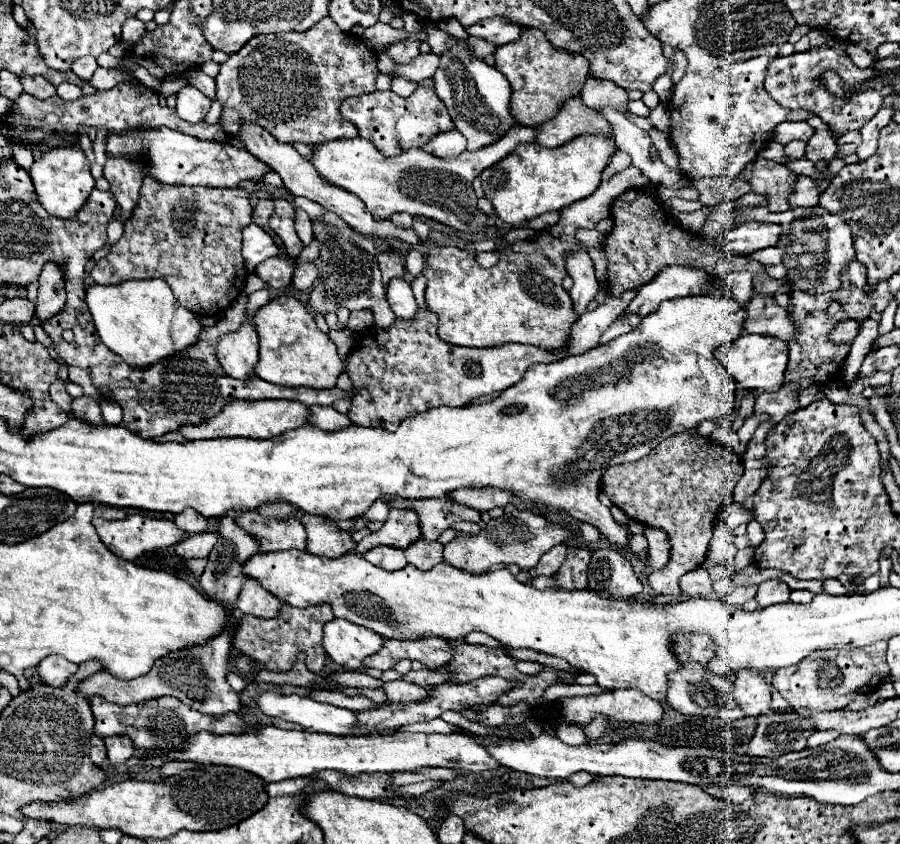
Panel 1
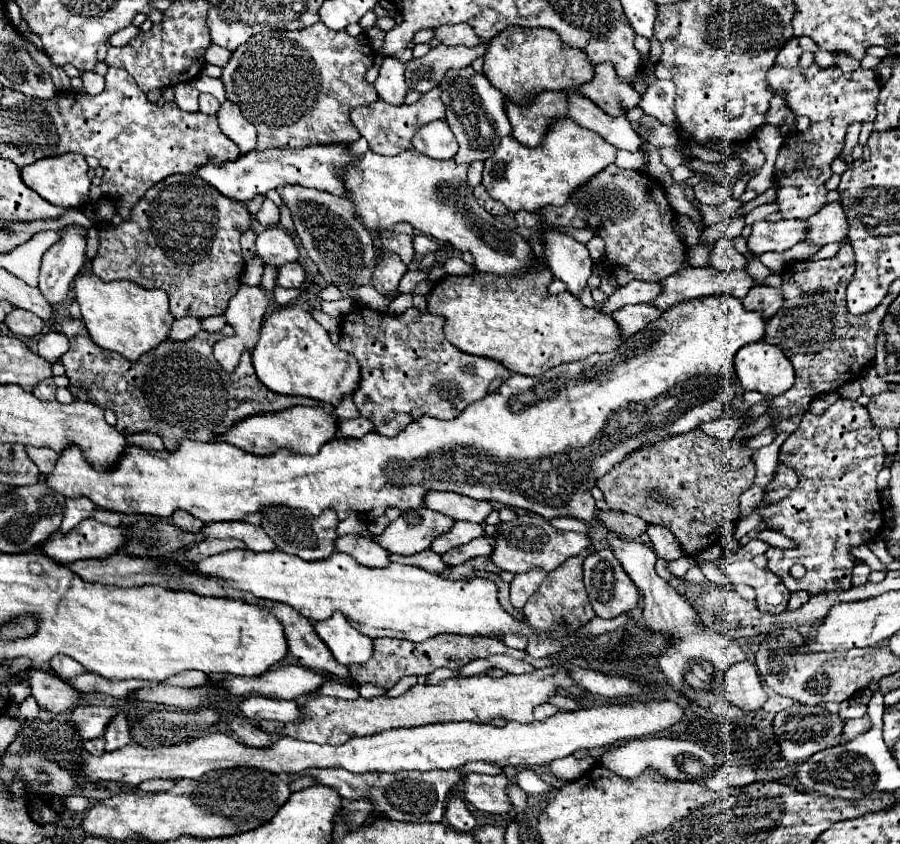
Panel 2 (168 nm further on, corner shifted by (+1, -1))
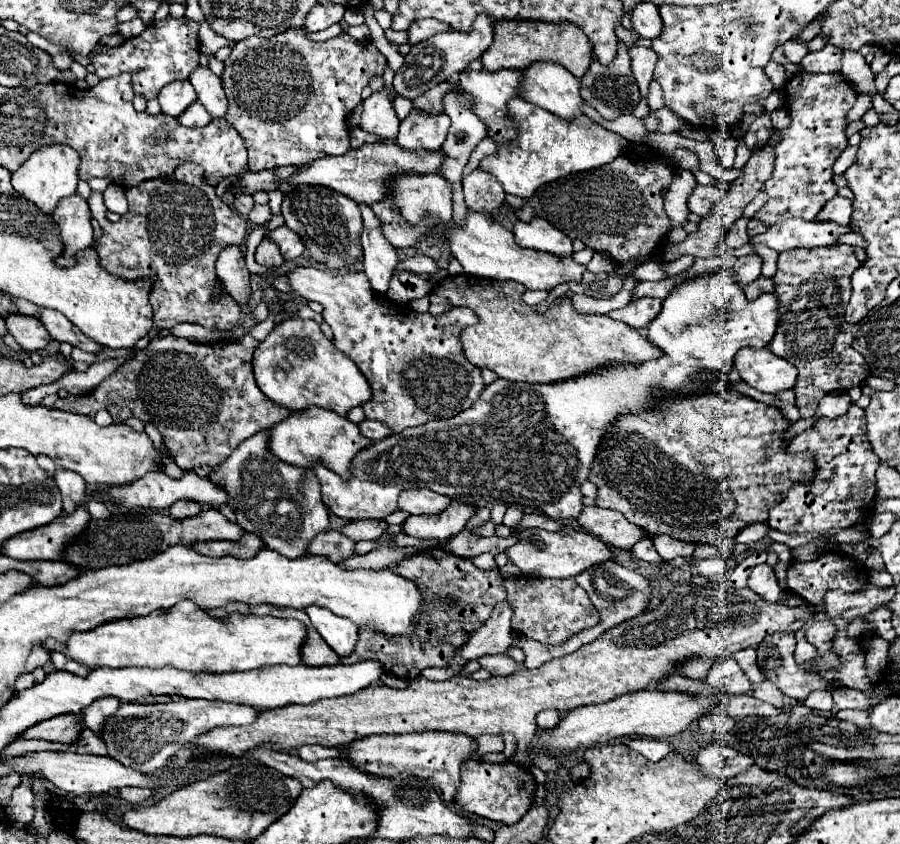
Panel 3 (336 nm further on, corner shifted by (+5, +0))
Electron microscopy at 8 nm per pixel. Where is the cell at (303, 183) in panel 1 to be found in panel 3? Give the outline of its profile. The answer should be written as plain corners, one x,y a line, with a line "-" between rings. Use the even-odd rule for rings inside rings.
196,66
188,80
190,80
190,84
194,86
194,90
198,94
198,100
208,108
210,116
212,118
224,118
226,108
228,108
228,100
224,96
220,78
214,76
208,68

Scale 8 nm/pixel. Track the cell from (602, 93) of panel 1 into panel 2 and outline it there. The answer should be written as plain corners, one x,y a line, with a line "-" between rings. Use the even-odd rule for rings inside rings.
610,63
596,65
594,79
582,85
578,93
594,101
602,111
612,117
626,115
640,101
640,95
634,91
634,87
626,85
626,81
616,75
614,65

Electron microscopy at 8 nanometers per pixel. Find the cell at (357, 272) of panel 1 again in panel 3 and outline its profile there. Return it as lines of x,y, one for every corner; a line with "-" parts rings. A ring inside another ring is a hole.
300,186
284,196
282,216
286,226
302,236
306,254
310,254
312,260
326,264
330,270
348,270
360,260
362,216
358,212
358,204
348,196
326,186

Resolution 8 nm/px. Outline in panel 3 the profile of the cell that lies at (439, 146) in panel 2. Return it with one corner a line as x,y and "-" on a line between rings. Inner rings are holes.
412,108
406,120
400,122
396,144
404,150
440,150
446,140
448,126
450,118
444,112
432,114

